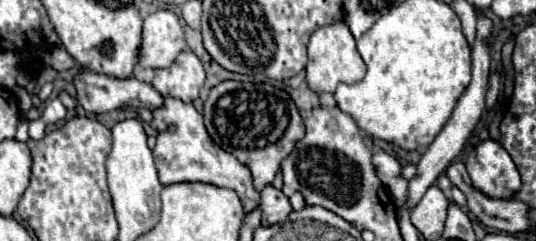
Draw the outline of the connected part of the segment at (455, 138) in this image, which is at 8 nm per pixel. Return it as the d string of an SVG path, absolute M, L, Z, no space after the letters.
M477 17L477 39L473 43L473 79L469 83L469 87L465 89L465 93L461 95L461 99L457 101L457 107L449 119L449 123L441 129L441 133L435 137L435 141L429 145L429 149L423 153L421 161L417 163L417 177L413 177L409 181L409 207L411 209L417 205L417 201L421 199L421 195L425 195L425 191L435 183L435 179L447 169L447 165L463 151L471 131L475 129L483 107L485 107L485 93L487 93L487 77L489 77L489 65L491 65L491 57L487 51L487 41L491 35L491 21L487 17Z

